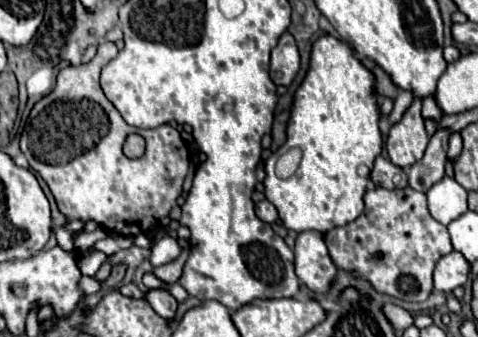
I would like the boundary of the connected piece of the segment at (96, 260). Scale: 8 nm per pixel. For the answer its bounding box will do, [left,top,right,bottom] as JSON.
[78,249,106,277]

